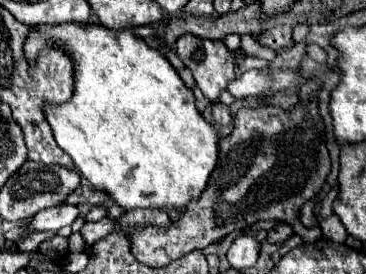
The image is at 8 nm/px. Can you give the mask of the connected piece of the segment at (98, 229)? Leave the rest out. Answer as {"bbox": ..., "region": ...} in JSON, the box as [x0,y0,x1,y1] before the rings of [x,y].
{"bbox":[80,218,116,246],"region":[[[102,218],[102,220],[98,220],[98,222],[88,222],[82,230],[80,230],[80,234],[86,238],[86,242],[92,246],[92,244],[96,244],[100,238],[104,238],[104,236],[108,236],[108,234],[112,234],[114,230],[116,230],[116,220],[114,218]]]}

